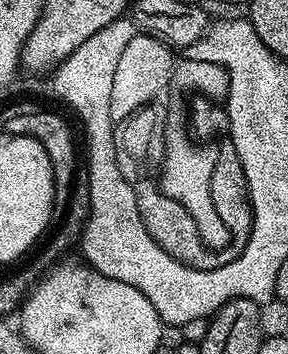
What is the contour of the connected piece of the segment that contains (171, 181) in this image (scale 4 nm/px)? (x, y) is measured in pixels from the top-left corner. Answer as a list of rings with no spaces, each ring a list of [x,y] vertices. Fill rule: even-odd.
[[[170,125],[165,135],[165,159],[159,173],[159,187],[162,192],[182,204],[189,219],[198,227],[198,234],[204,247],[223,249],[230,247],[228,223],[223,222],[212,198],[211,174],[214,173],[217,148],[209,142],[198,142],[181,127]]]

